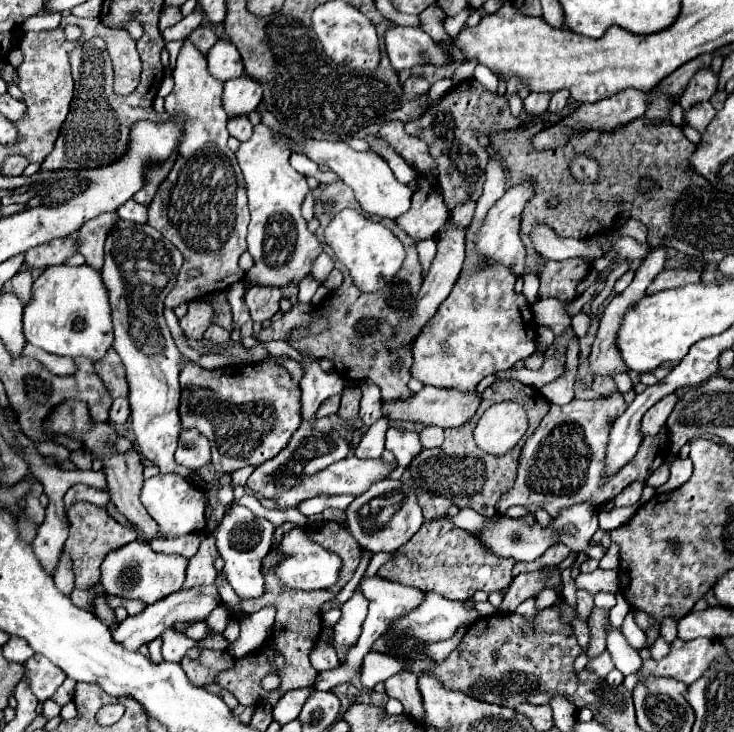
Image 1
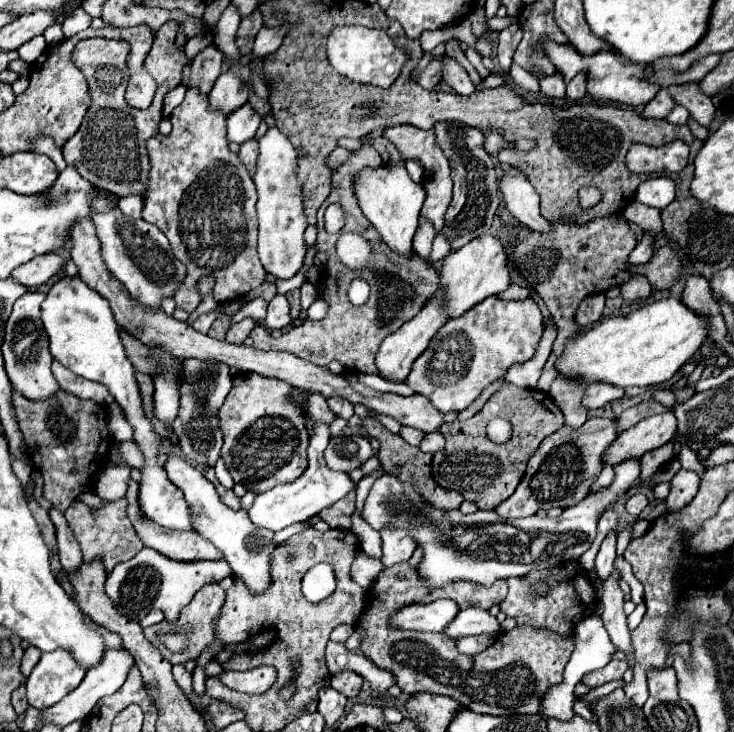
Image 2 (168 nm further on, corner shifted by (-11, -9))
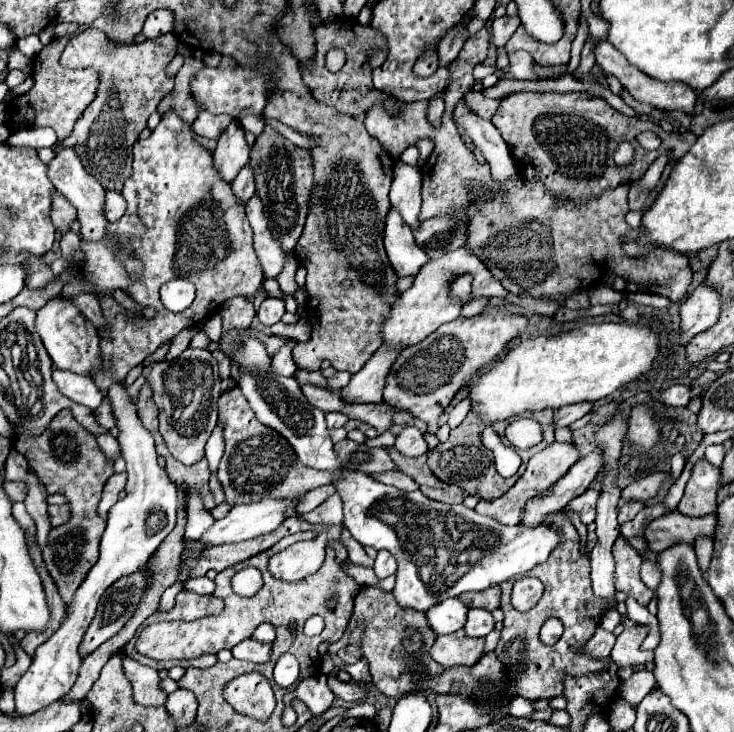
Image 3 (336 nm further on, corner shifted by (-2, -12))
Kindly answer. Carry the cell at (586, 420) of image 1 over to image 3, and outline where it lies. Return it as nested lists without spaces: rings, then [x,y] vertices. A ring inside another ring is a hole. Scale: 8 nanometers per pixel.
[[[560,442],[550,444],[548,448],[544,448],[542,452],[534,454],[534,456],[530,458],[526,472],[518,478],[518,482],[516,482],[506,494],[502,494],[500,498],[490,500],[490,502],[480,500],[478,506],[476,506],[476,512],[478,512],[478,514],[484,514],[484,516],[490,516],[490,518],[494,518],[496,522],[506,524],[506,526],[518,524],[518,522],[520,522],[520,514],[522,514],[526,502],[528,502],[530,498],[534,498],[534,496],[542,496],[554,482],[558,482],[558,480],[568,472],[568,468],[570,468],[578,458],[580,458],[580,456],[578,456],[578,450],[576,450],[574,444],[560,444]]]

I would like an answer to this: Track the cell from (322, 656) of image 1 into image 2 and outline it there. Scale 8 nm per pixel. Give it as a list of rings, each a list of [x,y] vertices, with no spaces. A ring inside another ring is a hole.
[[[351,671],[333,673],[331,675],[331,685],[339,693],[343,693],[345,697],[357,697],[357,693],[361,691],[361,685],[363,685],[363,677],[359,677],[357,673],[351,673]]]

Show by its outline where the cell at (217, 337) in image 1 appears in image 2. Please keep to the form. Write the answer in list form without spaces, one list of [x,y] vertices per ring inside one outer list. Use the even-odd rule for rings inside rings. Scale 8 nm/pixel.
[[[245,317],[243,321],[231,325],[231,329],[227,331],[225,341],[227,341],[227,343],[243,343],[243,341],[249,337],[249,333],[251,333],[253,327],[255,327],[255,321],[253,321],[251,317]]]

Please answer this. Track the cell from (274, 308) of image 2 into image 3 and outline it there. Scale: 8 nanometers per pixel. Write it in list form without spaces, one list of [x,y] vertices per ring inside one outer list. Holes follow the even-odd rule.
[[[266,298],[256,312],[258,320],[264,326],[272,326],[272,324],[280,322],[282,314],[284,314],[284,300],[282,298]]]

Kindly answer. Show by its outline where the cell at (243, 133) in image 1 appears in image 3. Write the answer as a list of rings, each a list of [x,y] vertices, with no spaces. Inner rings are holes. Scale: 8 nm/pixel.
[[[246,166],[246,168],[242,168],[240,170],[240,174],[236,176],[236,180],[232,182],[232,192],[234,192],[234,196],[242,202],[242,204],[246,204],[252,196],[254,196],[254,176],[252,176],[252,170],[250,170],[250,166]]]

